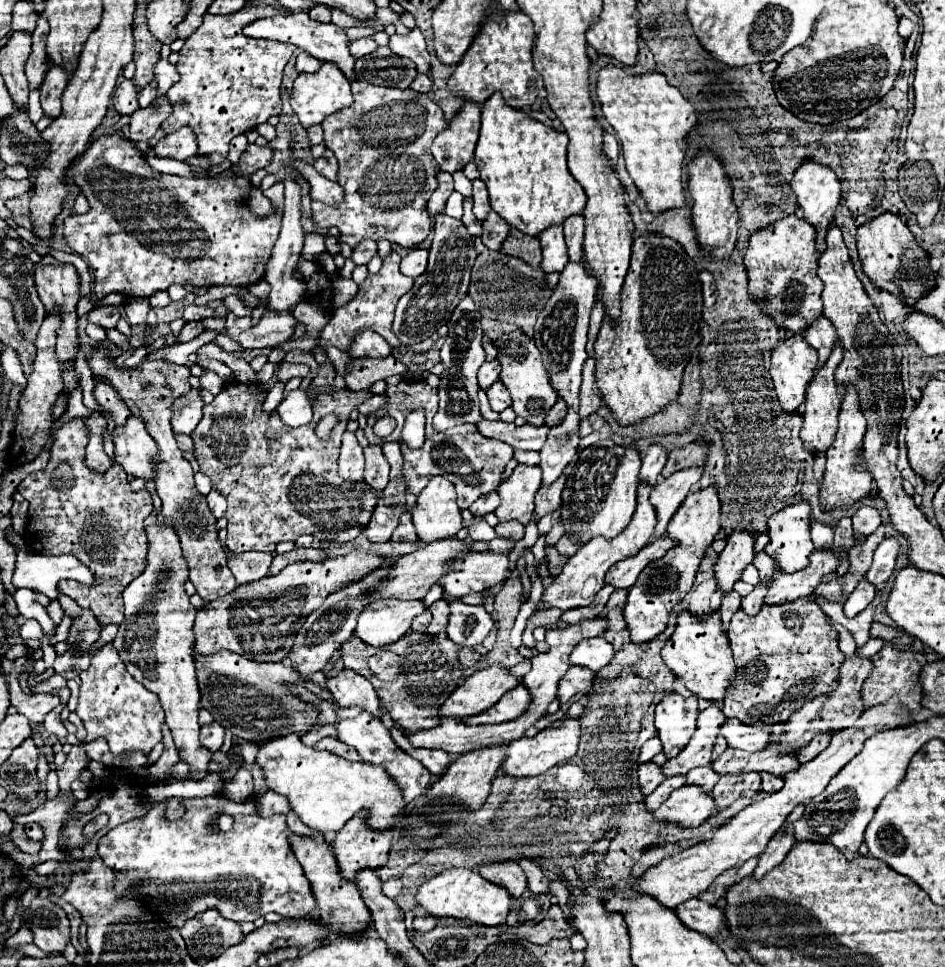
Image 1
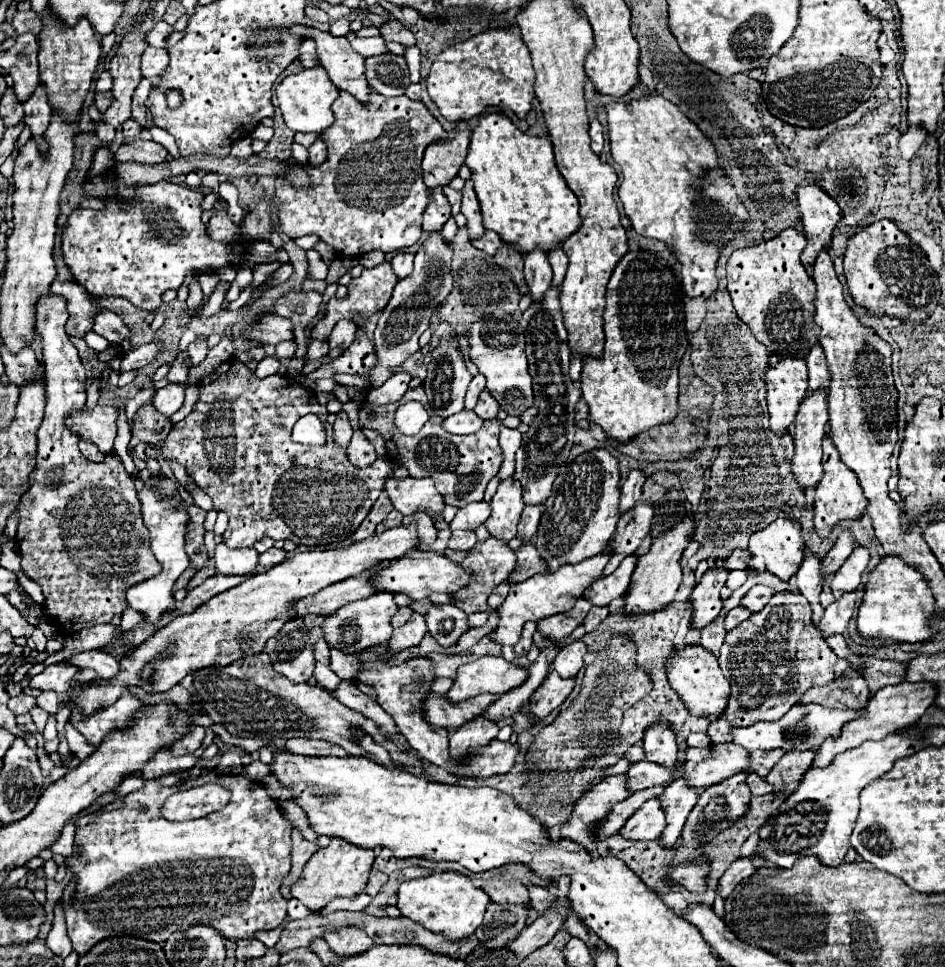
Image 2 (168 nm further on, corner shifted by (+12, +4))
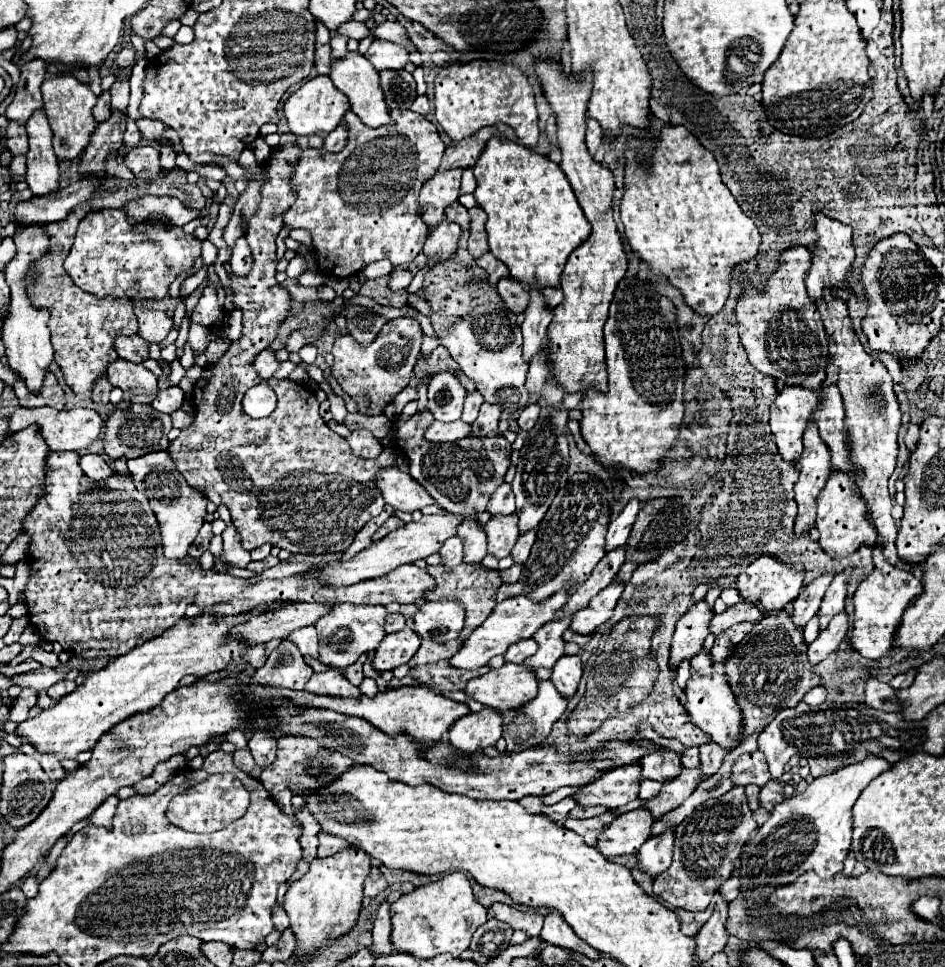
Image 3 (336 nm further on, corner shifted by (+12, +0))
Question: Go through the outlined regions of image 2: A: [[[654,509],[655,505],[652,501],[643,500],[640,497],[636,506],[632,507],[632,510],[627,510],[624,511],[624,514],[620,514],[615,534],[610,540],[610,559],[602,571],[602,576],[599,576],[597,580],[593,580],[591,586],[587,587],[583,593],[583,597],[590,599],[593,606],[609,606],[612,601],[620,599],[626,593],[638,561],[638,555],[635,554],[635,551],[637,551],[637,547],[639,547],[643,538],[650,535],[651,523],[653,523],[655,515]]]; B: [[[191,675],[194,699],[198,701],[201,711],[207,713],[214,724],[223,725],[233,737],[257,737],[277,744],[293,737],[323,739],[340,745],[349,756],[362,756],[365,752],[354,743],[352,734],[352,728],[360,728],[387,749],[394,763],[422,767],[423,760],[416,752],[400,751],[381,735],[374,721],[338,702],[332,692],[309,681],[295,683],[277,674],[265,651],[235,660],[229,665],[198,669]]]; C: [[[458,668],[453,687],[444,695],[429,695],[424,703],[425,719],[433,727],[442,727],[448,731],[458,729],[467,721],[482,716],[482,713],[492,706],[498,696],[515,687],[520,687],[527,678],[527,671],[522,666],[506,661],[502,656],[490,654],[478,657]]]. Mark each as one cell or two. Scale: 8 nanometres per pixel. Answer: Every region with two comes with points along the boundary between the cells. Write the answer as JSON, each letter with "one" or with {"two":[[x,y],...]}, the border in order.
{"A":{"two":[[634,553],[629,554],[611,572],[602,576]]},"B":"one","C":{"two":[[443,696],[453,702],[459,702],[487,692],[494,693],[497,696]]}}

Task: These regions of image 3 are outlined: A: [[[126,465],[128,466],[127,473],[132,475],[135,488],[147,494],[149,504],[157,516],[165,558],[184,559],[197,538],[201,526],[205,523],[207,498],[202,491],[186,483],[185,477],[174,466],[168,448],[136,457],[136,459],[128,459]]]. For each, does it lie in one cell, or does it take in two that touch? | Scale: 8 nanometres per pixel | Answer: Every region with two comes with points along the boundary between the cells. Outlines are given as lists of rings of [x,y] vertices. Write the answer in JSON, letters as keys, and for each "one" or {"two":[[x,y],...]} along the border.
{"A":"one"}

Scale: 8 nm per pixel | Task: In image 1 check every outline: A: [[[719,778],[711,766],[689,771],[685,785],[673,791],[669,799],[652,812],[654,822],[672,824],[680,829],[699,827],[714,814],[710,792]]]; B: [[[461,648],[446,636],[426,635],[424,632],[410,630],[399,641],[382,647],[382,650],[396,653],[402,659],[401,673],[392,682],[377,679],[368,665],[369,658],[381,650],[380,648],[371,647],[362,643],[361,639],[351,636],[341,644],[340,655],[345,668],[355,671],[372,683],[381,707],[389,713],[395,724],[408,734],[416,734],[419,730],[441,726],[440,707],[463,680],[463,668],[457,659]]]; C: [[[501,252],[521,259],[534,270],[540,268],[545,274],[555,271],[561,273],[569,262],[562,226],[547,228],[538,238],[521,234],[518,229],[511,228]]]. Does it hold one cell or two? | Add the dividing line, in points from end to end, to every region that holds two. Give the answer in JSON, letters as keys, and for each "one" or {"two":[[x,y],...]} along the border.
{"A":{"two":[[685,785],[697,785],[704,793],[709,794]]},"B":"one","C":{"two":[[538,237],[541,252],[540,267]]}}

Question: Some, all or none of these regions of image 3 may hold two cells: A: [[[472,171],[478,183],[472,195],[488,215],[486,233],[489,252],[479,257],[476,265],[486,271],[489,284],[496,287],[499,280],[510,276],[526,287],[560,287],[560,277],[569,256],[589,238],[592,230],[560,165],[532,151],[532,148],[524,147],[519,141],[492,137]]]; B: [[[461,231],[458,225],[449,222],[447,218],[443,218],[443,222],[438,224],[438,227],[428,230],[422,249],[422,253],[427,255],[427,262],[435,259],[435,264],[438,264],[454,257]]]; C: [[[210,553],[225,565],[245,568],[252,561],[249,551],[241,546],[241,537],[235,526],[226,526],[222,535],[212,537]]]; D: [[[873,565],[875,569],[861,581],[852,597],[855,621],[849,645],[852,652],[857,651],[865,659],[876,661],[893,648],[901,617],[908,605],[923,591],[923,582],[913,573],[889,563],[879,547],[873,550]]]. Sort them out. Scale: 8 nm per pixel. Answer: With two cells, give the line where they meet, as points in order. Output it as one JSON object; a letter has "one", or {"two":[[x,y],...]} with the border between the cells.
{"A":{"two":[[489,252],[505,265],[509,275]]},"B":"one","C":{"two":[[222,535],[223,557],[229,564]]},"D":"one"}

